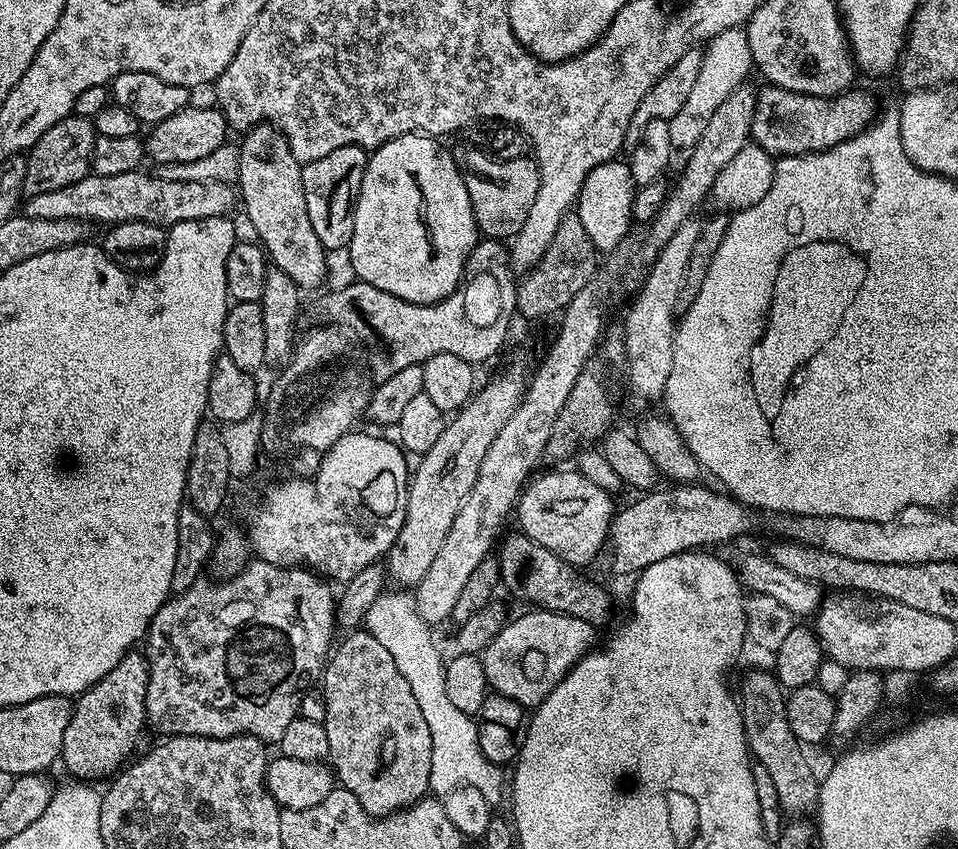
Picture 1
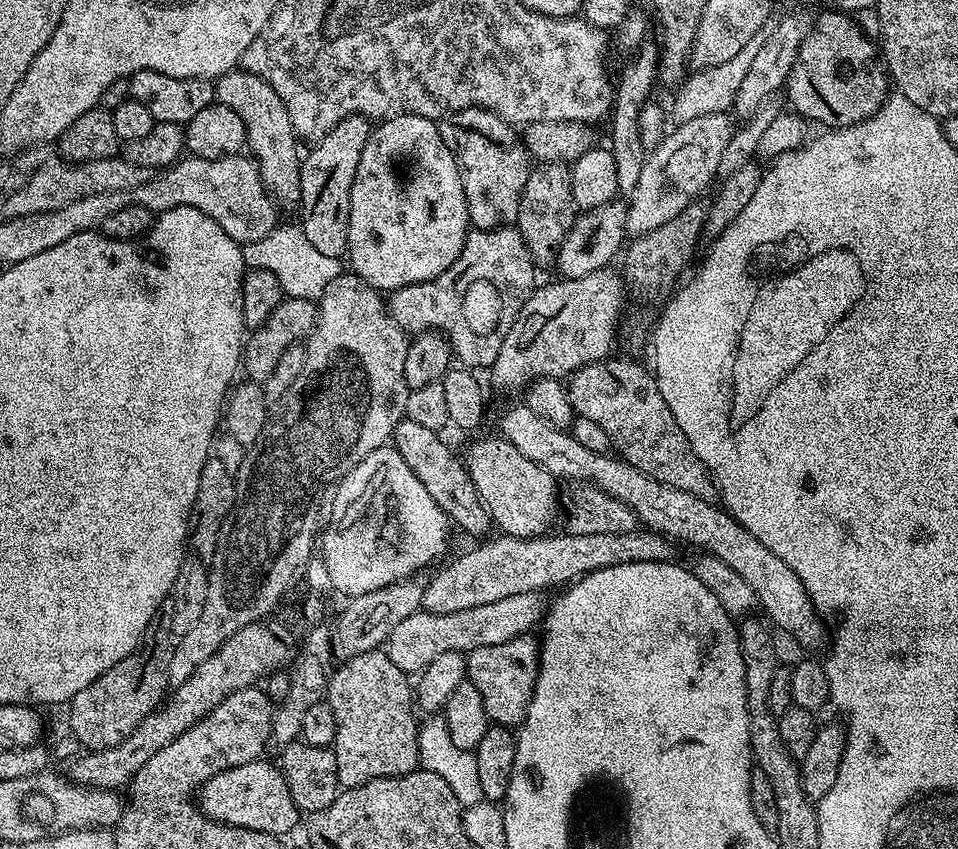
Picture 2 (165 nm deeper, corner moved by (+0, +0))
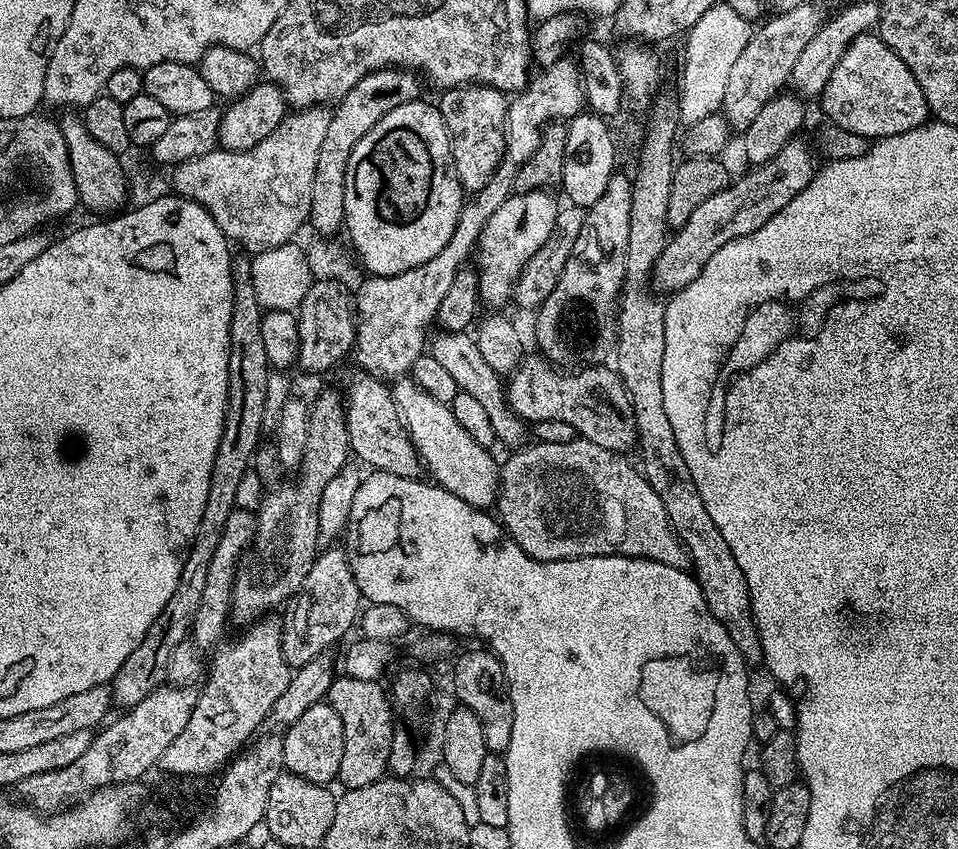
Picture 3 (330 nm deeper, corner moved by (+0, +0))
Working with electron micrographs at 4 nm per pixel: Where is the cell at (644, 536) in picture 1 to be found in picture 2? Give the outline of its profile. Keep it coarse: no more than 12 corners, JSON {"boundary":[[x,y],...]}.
{"boundary":[[539,592],[452,614],[410,614],[386,641],[398,670],[531,633]]}

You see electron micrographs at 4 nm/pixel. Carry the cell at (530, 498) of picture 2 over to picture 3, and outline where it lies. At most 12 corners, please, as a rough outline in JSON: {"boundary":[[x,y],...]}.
{"boundary":[[412,379],[391,390],[429,477],[491,509],[498,460]]}

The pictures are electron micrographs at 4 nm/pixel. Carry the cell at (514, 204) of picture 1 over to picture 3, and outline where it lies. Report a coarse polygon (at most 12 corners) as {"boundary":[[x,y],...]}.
{"boundary":[[485,84],[438,100],[460,185],[500,165],[509,101]]}

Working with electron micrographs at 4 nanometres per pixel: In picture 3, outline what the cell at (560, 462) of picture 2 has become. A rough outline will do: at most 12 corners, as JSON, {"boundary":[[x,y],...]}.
{"boundary":[[440,330],[430,354],[485,408],[501,445],[525,443],[525,421],[475,335]]}

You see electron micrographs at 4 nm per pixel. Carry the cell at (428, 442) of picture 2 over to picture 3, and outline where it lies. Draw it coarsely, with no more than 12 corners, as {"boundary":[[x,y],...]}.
{"boundary":[[357,371],[348,447],[369,469],[417,479],[422,461],[391,387]]}

